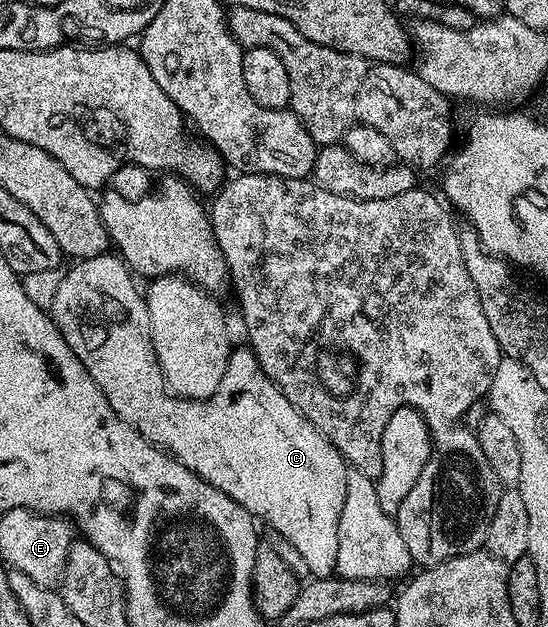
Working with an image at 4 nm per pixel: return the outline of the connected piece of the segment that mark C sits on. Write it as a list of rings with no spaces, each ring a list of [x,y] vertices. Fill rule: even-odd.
[[[102,254],[95,258],[76,261],[72,266],[74,268],[69,273],[66,271],[62,275],[59,282],[59,290],[55,293],[55,302],[51,309],[53,322],[56,328],[63,334],[67,346],[71,346],[71,350],[75,350],[75,358],[79,358],[79,362],[83,362],[87,374],[91,374],[91,378],[95,378],[99,390],[103,390],[107,402],[111,402],[111,406],[115,412],[124,420],[129,421],[138,432],[142,432],[151,443],[157,445],[159,448],[164,448],[169,455],[175,457],[183,466],[187,466],[191,471],[196,472],[198,476],[202,476],[211,486],[223,490],[223,494],[227,494],[232,500],[242,504],[248,510],[250,516],[256,518],[258,521],[266,520],[269,523],[267,524],[268,527],[277,531],[283,538],[289,541],[291,546],[299,552],[303,561],[307,562],[307,572],[310,577],[333,576],[339,552],[339,518],[343,514],[343,502],[347,498],[347,474],[350,471],[341,451],[330,440],[327,440],[325,435],[319,432],[314,424],[310,424],[298,412],[297,407],[293,405],[293,401],[287,399],[281,393],[280,388],[273,385],[271,378],[267,378],[267,374],[259,366],[253,349],[248,346],[234,347],[230,351],[229,365],[223,374],[223,382],[219,382],[221,392],[217,392],[217,400],[213,400],[209,404],[184,404],[182,400],[177,399],[172,392],[167,390],[167,385],[163,378],[163,370],[159,366],[157,355],[153,349],[149,311],[145,305],[142,289],[137,289],[136,282],[138,283],[138,281],[135,279],[129,265],[121,259],[120,255]]]

